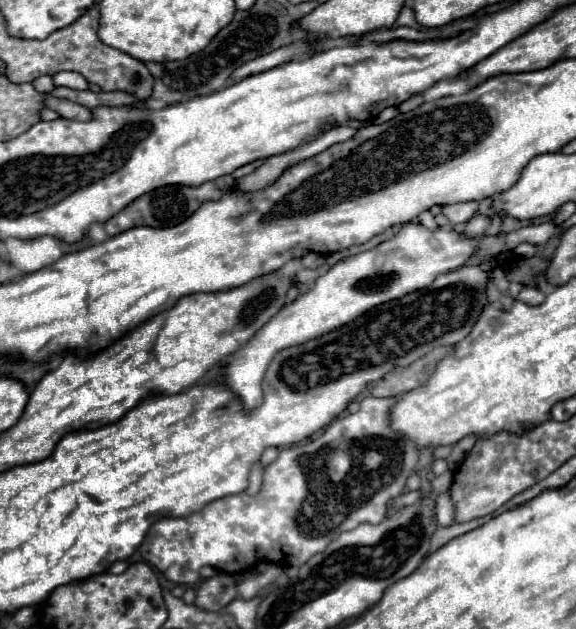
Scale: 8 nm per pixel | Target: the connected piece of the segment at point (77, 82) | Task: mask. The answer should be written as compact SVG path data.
M57 72L53 76L53 84L55 86L67 86L67 88L73 88L73 90L87 90L87 80L77 74L77 72Z

